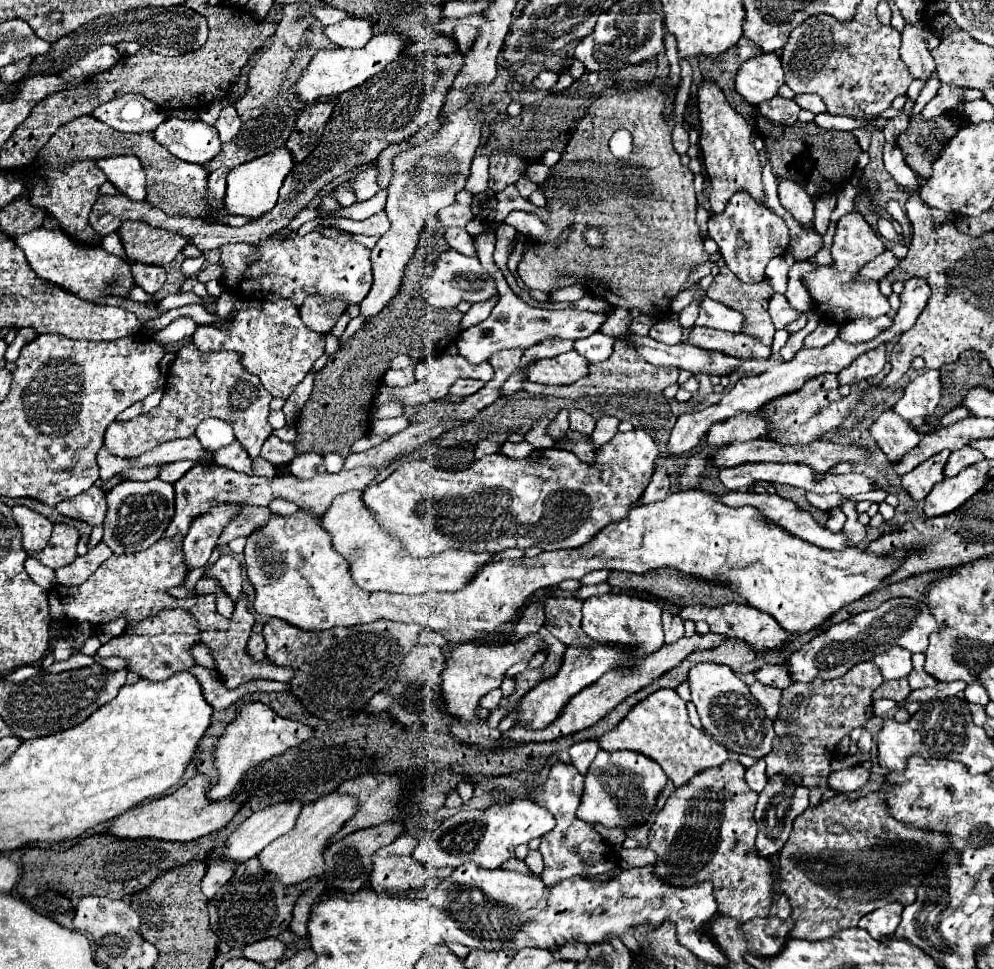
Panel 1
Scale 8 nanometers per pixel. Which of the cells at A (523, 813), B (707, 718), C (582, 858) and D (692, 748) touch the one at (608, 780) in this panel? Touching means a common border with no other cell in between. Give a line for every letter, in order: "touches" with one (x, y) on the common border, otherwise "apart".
A: apart
B: apart
C: touches (579, 803)
D: touches (642, 755)

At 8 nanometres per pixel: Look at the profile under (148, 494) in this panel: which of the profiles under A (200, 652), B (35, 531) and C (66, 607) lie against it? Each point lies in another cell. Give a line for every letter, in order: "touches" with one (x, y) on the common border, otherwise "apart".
A: apart
B: apart
C: touches (139, 550)

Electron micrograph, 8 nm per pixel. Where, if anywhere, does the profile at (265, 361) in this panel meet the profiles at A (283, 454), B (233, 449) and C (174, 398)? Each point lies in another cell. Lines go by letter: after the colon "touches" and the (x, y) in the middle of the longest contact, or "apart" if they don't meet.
A: apart
B: apart
C: touches (241, 364)

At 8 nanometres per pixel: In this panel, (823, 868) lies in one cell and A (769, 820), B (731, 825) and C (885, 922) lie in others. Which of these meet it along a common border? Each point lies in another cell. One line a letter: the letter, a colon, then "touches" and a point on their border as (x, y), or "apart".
A: touches (790, 831)
B: touches (776, 872)
C: touches (878, 908)

